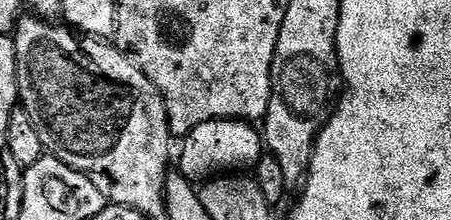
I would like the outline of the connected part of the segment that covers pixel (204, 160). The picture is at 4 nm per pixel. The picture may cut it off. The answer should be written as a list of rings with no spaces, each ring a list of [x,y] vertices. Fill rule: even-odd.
[[[215,119],[198,125],[183,136],[184,148],[180,151],[179,174],[185,175],[194,185],[217,178],[221,173],[248,173],[266,154],[266,144],[261,132],[251,122],[243,119]]]

